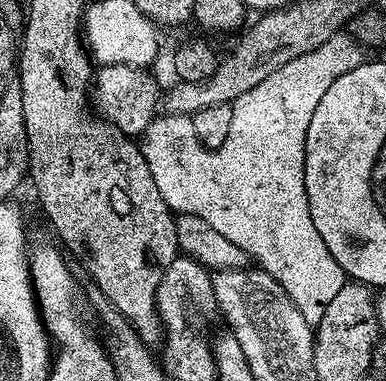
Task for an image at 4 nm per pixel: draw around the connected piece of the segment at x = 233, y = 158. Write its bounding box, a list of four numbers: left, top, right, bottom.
[143,33,363,324]

